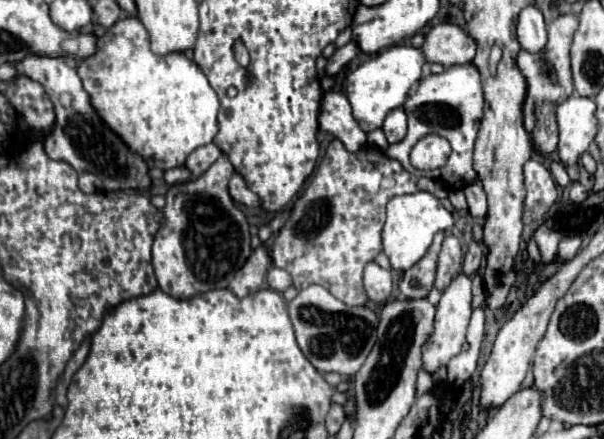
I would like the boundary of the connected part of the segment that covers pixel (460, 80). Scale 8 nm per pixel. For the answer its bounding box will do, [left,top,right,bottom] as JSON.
[385,65,483,189]

